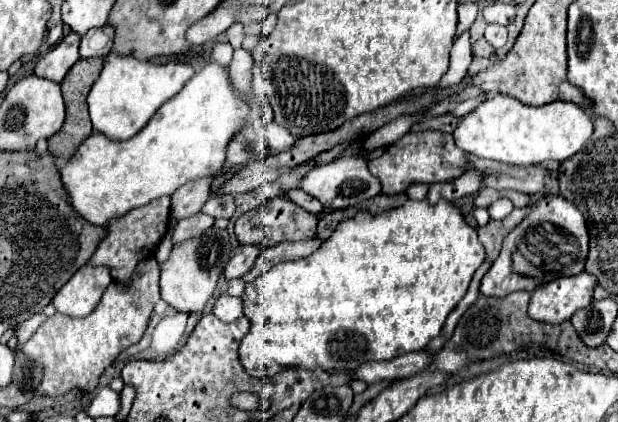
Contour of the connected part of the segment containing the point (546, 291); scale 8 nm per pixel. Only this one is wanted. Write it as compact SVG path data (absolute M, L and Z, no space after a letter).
M578 274L572 278L556 278L548 286L540 286L532 292L528 314L532 320L562 324L570 320L572 314L580 308L586 308L592 302L596 278L592 274Z

